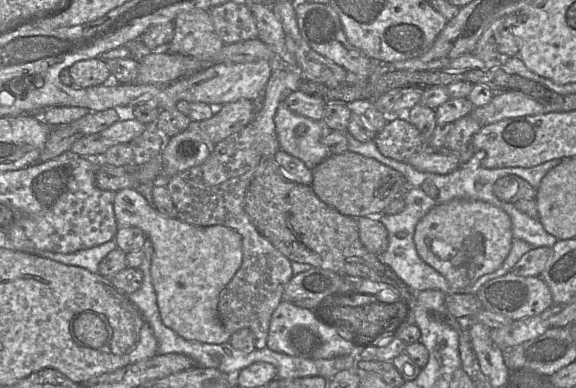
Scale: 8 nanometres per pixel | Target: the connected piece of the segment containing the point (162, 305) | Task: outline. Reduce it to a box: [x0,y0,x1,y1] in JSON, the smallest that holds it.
[114,188,242,344]

